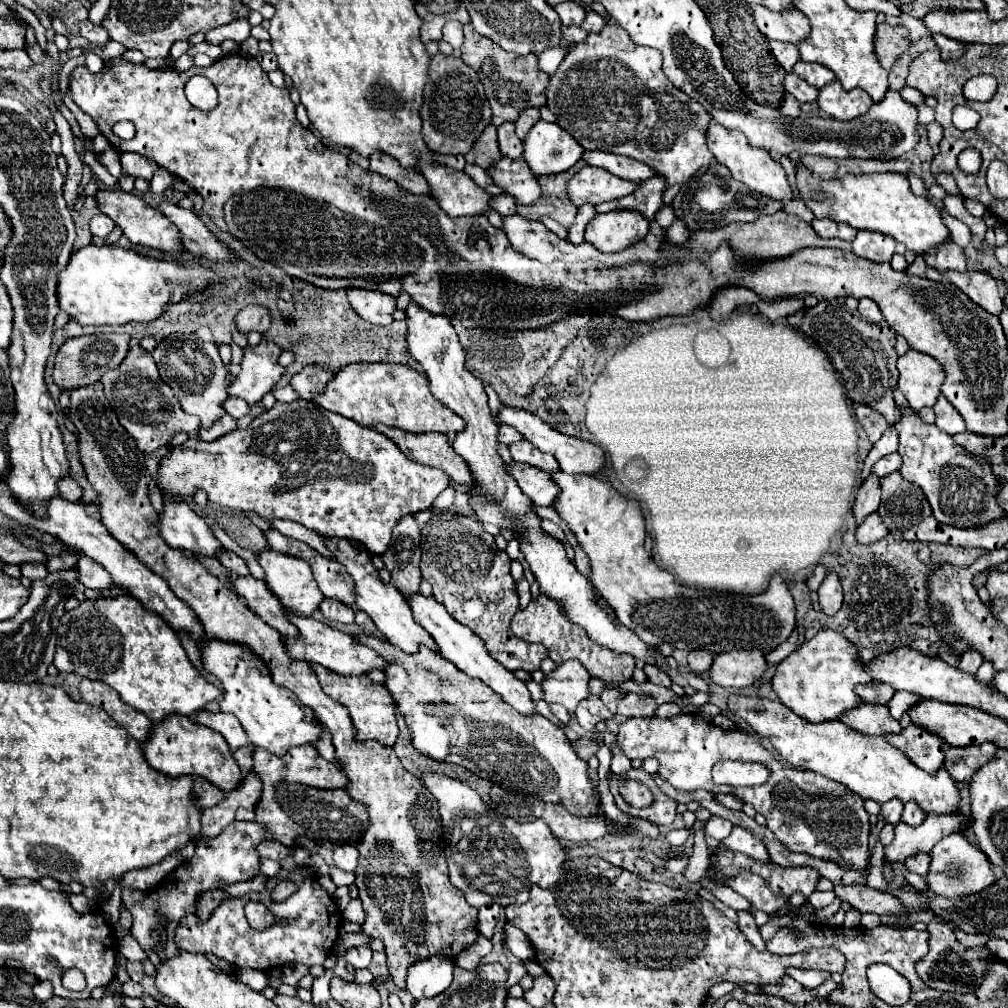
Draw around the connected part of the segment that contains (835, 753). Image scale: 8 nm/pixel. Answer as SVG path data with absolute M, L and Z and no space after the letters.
M730 697L730 711L734 719L750 725L758 735L766 737L774 749L786 759L790 765L798 769L808 769L820 773L832 781L842 783L852 793L862 799L872 799L878 803L886 803L890 799L900 799L902 803L916 801L924 813L938 815L958 815L960 793L954 785L952 777L946 769L938 769L936 775L930 775L916 767L906 759L896 747L892 747L884 737L860 735L860 731L852 731L842 721L824 721L824 723L808 723L806 719L792 713L780 701L768 701L760 697Z

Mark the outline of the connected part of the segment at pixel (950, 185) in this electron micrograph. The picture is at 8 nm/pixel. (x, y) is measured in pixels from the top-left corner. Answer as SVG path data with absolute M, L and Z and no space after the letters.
M936 173L934 177L936 177L936 183L938 183L940 187L944 187L944 189L946 189L946 193L960 195L960 189L958 189L956 181L952 179L952 175L948 175L948 173Z

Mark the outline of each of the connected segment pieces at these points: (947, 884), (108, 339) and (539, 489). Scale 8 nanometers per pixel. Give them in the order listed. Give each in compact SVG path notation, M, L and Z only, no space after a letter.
M952 833L944 837L940 843L936 843L930 857L932 857L932 863L930 863L926 881L928 881L928 887L942 897L962 897L962 895L978 893L996 881L990 869L988 857L980 851L980 847L968 843L960 833Z
M98 333L98 335L80 335L68 339L54 357L52 379L62 391L72 391L84 385L92 385L100 381L100 377L118 367L130 347L130 335L126 333Z
M516 461L506 463L504 469L514 477L522 493L530 497L534 505L546 505L546 507L552 505L552 499L558 495L558 487L552 483L548 473L540 471L538 467L532 467L530 463L516 463Z

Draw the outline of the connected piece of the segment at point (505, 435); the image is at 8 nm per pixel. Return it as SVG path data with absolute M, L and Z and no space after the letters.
M500 425L500 431L498 431L498 441L500 441L500 443L512 445L512 443L516 443L516 441L520 441L520 439L522 439L522 435L520 435L514 427L510 427L510 425Z

